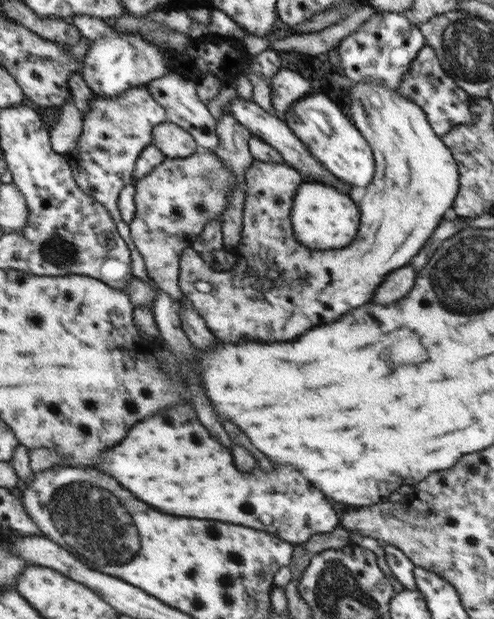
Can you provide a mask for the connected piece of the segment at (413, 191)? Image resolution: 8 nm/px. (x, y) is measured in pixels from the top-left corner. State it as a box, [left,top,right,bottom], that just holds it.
[179,81,459,343]

